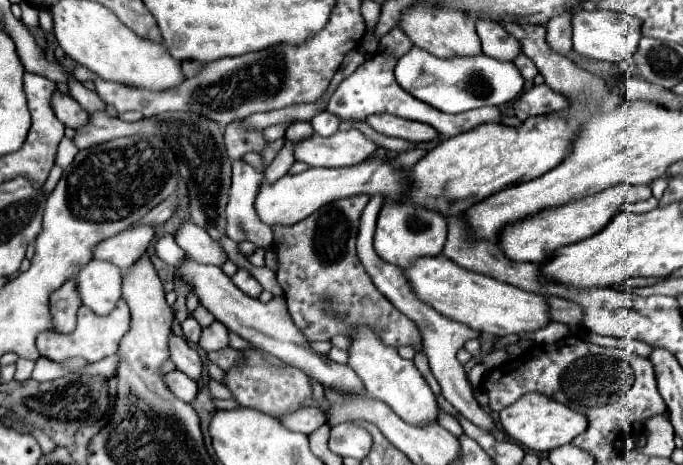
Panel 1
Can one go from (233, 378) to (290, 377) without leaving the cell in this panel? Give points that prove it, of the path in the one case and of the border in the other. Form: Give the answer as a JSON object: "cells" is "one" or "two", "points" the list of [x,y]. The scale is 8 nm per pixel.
{"cells":"one","points":[[261,384]]}

